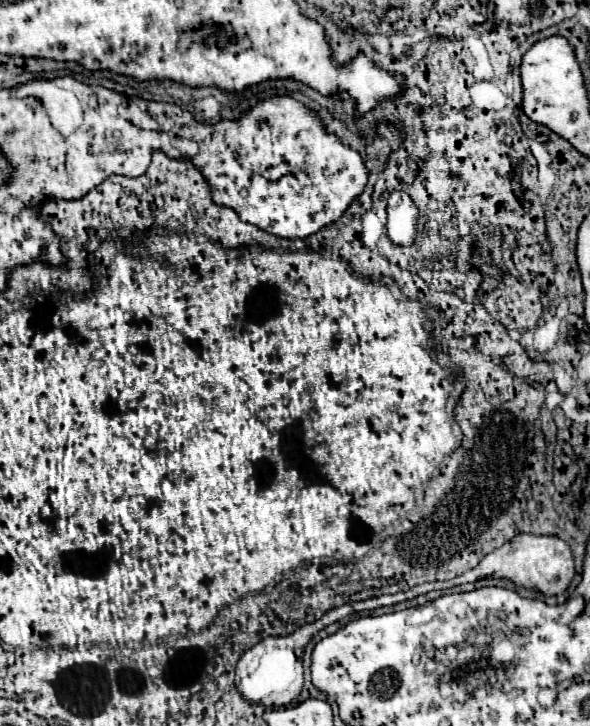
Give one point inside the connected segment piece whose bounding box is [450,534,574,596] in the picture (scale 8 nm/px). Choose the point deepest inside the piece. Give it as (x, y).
(544, 563)

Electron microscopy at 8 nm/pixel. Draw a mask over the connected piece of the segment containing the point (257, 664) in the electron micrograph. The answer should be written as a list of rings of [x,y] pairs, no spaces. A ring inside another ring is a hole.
[[[294,632],[292,636],[284,638],[264,638],[256,646],[252,646],[248,652],[242,654],[242,658],[236,664],[236,688],[242,694],[244,700],[250,704],[260,706],[288,706],[300,692],[304,684],[304,668],[302,668],[302,642],[298,642],[298,636],[302,632]]]

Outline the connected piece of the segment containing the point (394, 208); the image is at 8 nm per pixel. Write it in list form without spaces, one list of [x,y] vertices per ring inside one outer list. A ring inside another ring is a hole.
[[[394,190],[387,201],[387,232],[390,240],[398,244],[406,244],[412,240],[416,228],[416,216],[418,210],[412,202],[412,198],[406,192]]]

